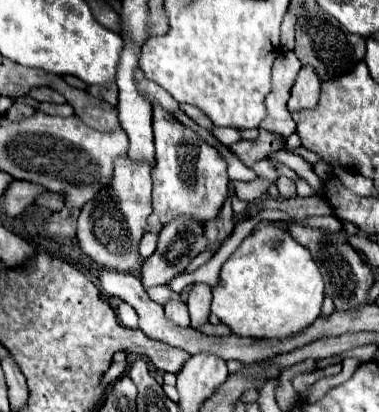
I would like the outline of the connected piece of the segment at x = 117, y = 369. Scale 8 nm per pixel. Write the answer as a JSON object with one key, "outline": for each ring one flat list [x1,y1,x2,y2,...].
{"outline":[[126,362,112,363,107,373,103,377,103,382,111,383,122,377,122,373,127,369]]}

